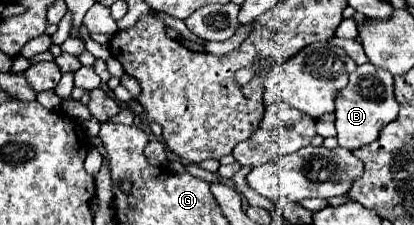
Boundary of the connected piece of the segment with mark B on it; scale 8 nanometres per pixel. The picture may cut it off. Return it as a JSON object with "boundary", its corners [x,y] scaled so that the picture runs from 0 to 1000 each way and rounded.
{"boundary":[[[874,284],[850,320],[841,391],[812,444],[812,578],[816,640],[841,667],[865,667],[899,622],[913,622],[923,569],[961,516],[961,453],[952,427],[952,347],[937,311],[913,302],[903,284]]]}

